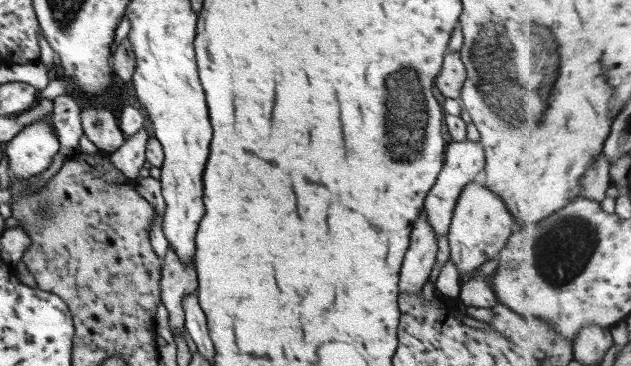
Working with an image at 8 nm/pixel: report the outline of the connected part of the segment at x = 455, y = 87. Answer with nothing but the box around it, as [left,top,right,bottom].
[434,52,466,100]

